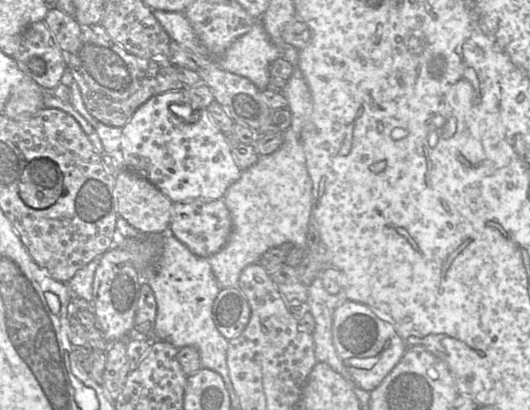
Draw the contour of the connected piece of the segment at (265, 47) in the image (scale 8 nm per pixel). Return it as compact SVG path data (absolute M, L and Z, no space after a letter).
M258 19L247 33L231 44L217 62L226 71L246 77L259 89L266 90L270 80L270 64L279 58L279 49L267 34L261 19Z

